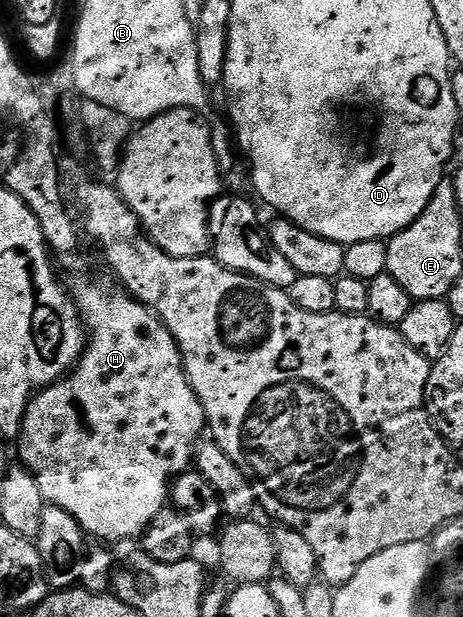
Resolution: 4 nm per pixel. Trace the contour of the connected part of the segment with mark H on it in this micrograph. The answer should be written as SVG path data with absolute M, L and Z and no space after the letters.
M114 281L111 282L83 282L76 290L73 290L75 307L79 309L79 320L87 333L83 353L79 355L79 361L75 363L70 373L54 382L52 386L46 386L27 403L23 427L20 428L17 439L20 458L18 461L23 469L30 472L37 480L37 488L41 488L44 503L57 508L65 508L65 512L69 512L69 516L73 516L77 524L81 524L83 531L92 539L102 540L107 544L127 542L130 538L142 539L153 516L157 516L168 505L169 491L175 479L192 469L197 443L204 437L202 434L205 434L201 400L189 384L183 367L183 357L174 336L167 331L167 326L155 315L151 307L142 306L126 290L120 288Z

